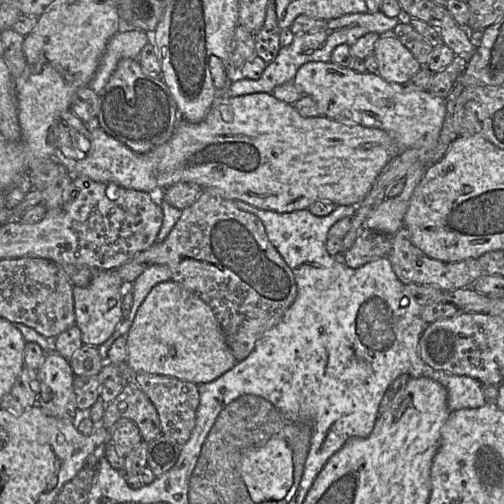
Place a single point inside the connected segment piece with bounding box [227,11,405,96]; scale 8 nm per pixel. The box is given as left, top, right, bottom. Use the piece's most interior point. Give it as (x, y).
(347, 29)

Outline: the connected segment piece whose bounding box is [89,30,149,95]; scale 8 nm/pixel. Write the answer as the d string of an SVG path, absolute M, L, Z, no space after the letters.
M120 30L112 36L89 87L99 95L118 62L122 58L138 59L147 43L149 43L149 35L141 30Z

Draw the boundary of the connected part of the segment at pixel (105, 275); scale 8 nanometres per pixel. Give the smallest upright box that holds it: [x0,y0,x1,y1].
[74,269,125,346]

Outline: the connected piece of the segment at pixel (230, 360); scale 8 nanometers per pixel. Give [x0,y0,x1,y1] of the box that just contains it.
[126,280,237,385]

